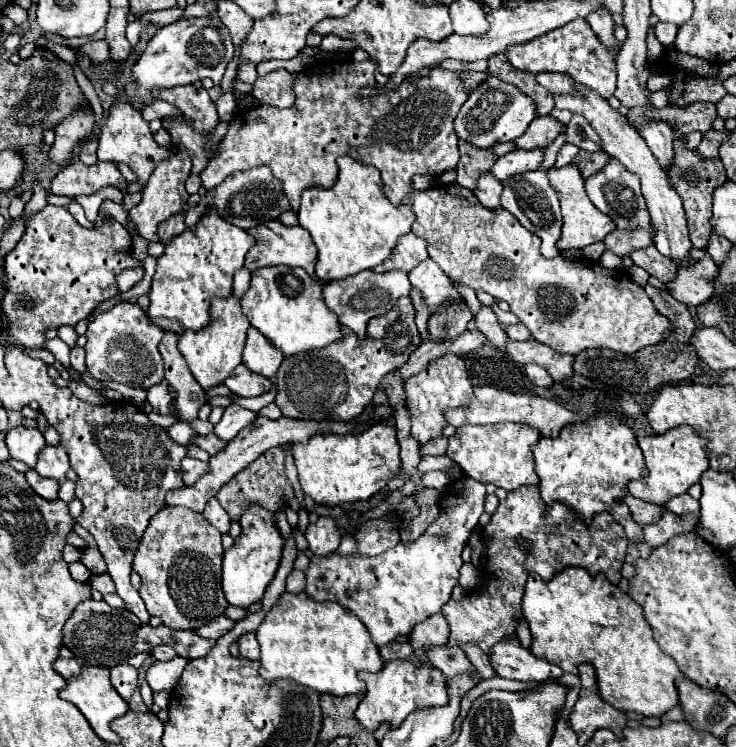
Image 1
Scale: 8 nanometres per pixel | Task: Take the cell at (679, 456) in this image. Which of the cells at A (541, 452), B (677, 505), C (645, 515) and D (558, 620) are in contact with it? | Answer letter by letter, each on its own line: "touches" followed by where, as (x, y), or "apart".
A: touches (644, 464)
B: touches (672, 497)
C: touches (644, 500)
D: apart

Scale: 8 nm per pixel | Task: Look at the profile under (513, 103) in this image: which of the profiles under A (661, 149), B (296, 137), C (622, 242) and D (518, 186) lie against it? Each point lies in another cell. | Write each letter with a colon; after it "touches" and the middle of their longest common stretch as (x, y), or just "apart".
A: apart
B: touches (457, 114)
C: apart
D: apart

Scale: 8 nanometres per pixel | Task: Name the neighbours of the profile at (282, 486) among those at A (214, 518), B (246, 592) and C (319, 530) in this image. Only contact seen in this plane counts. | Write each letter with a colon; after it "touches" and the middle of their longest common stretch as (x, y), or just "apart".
A: touches (223, 508)
B: touches (258, 504)
C: apart

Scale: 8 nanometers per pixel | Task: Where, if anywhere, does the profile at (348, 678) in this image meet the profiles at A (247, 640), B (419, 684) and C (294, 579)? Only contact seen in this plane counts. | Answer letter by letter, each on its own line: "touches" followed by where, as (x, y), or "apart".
A: touches (258, 645)
B: touches (367, 671)
C: touches (293, 592)

